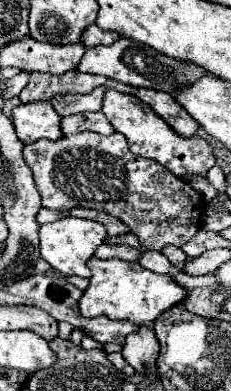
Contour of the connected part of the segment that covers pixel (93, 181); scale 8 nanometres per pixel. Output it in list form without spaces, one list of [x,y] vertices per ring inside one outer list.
[[[81,132],[81,134],[73,134],[73,136],[63,136],[57,142],[37,140],[23,148],[23,158],[33,172],[37,190],[43,198],[43,208],[63,210],[63,208],[83,206],[83,208],[103,210],[103,212],[109,212],[111,216],[119,218],[123,224],[127,224],[127,228],[139,238],[139,248],[103,244],[95,252],[97,258],[119,258],[119,260],[127,260],[127,262],[137,262],[141,258],[141,254],[147,250],[161,252],[165,246],[179,248],[199,232],[199,222],[203,216],[201,206],[205,206],[203,196],[199,196],[199,192],[195,192],[183,178],[177,178],[173,172],[169,172],[157,160],[135,156],[129,150],[125,136],[119,132],[115,132],[111,136],[103,136],[97,132]]]

